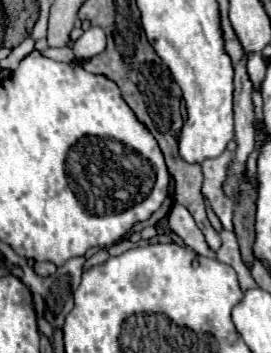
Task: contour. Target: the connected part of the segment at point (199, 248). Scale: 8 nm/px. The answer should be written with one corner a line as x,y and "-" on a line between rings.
174,202
172,210
170,210
170,214
168,214
168,224
170,224
170,230
176,232
176,234
186,242
186,246
190,246
196,254
206,256
206,258
214,258
214,256
216,256
216,254
208,248
208,244
206,244
200,228
196,226
192,214
190,214
182,204

